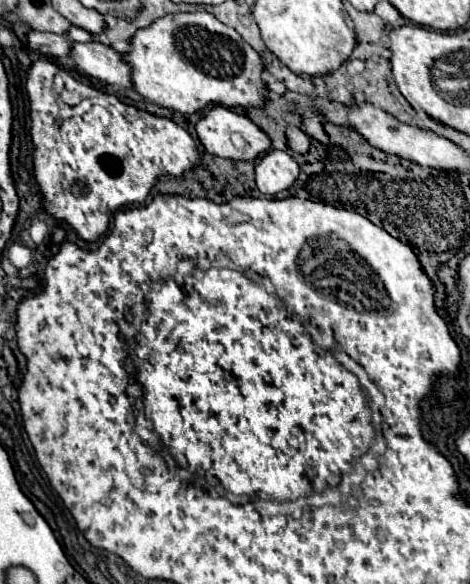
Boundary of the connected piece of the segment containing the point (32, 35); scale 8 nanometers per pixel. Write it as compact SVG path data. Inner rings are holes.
M30 29L26 33L26 45L44 55L64 57L64 55L68 55L68 47L72 45L72 41L68 41L68 35L56 35L56 33L48 33L48 31Z

